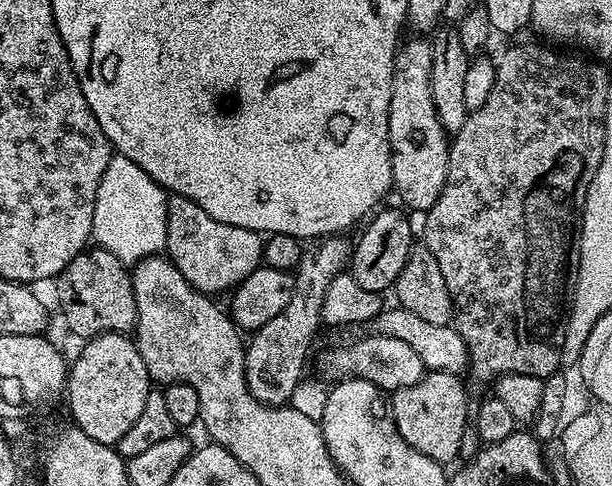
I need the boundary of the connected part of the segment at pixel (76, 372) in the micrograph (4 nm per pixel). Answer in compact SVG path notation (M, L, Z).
M99 333L95 337L82 342L83 350L70 362L65 386L65 398L71 408L70 420L89 439L97 439L97 443L105 443L115 447L122 436L134 426L145 408L146 397L153 389L149 371L145 367L145 359L141 359L139 349L134 340L125 333Z

